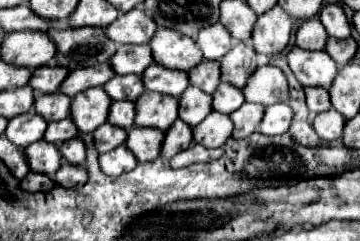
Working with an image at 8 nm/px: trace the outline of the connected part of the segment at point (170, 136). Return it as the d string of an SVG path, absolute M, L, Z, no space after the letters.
M176 120L170 126L170 130L166 132L166 140L162 144L162 158L170 158L170 156L186 150L194 140L194 136L190 136L190 132L192 132L192 126L182 124L182 120Z

